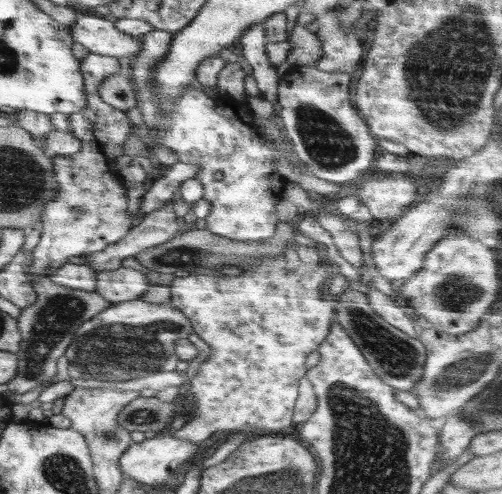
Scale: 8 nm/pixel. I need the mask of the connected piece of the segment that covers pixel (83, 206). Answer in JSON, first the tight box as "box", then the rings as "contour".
{"box":[27,53,134,278],"contour":[[[89,53],[80,62],[84,79],[86,107],[84,111],[69,116],[64,113],[51,114],[54,130],[71,133],[82,142],[79,153],[59,155],[52,158],[59,194],[45,204],[42,222],[39,225],[41,237],[32,250],[33,260],[27,267],[29,278],[45,278],[55,274],[71,256],[84,256],[105,250],[110,244],[125,237],[134,225],[127,213],[127,191],[119,186],[116,157],[123,155],[122,143],[132,132],[132,125],[125,112],[105,105],[96,94],[97,86],[105,76],[121,70],[118,58]]]}

